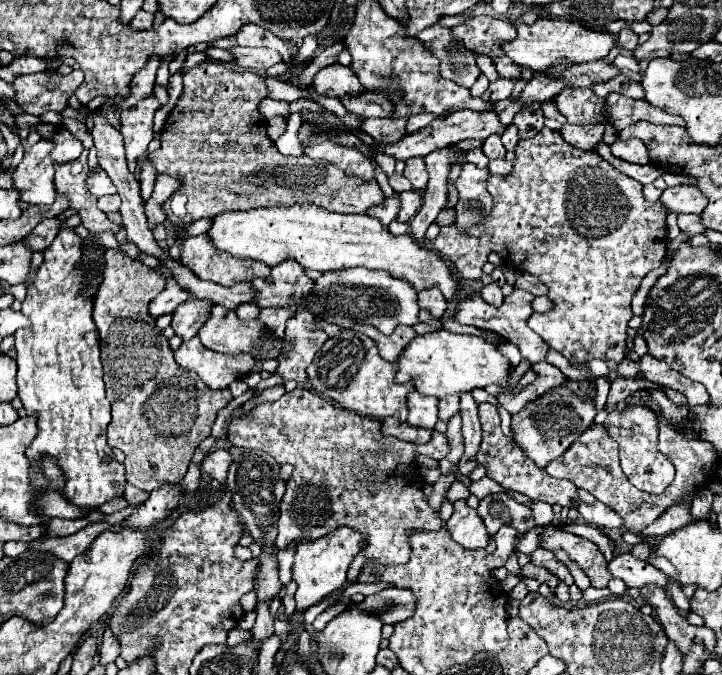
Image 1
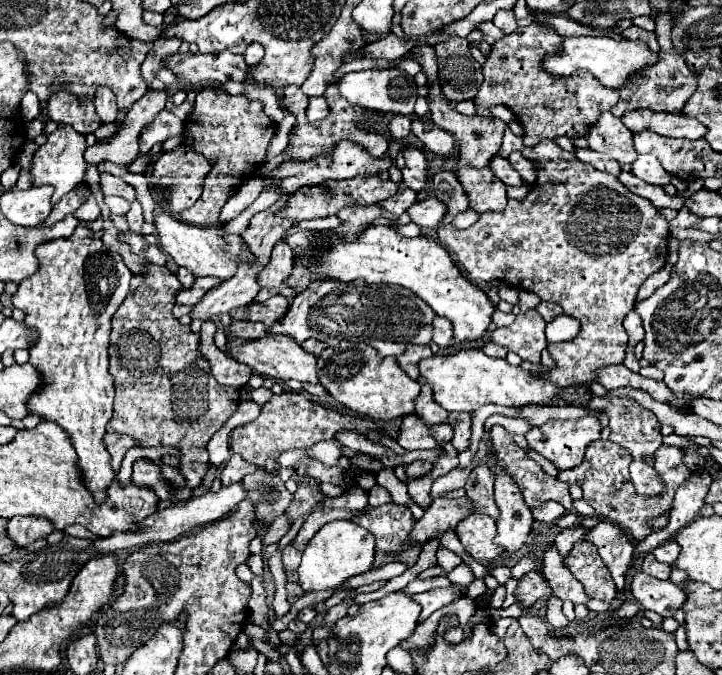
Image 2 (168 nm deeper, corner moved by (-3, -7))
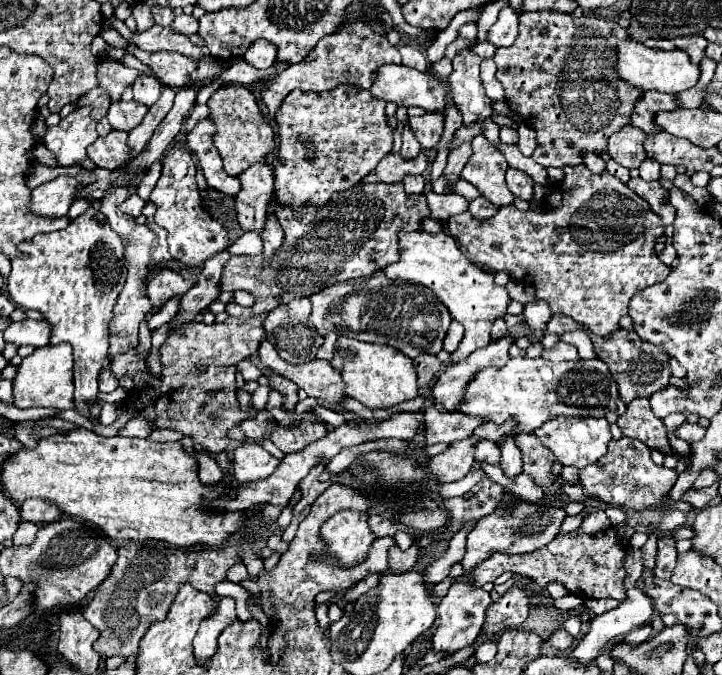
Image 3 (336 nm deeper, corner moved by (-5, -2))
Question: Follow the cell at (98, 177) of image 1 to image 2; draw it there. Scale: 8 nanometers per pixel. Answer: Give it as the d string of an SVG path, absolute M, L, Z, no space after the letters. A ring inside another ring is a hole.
M104 197L104 201L110 207L112 215L126 215L128 209L130 209L130 203L122 197Z

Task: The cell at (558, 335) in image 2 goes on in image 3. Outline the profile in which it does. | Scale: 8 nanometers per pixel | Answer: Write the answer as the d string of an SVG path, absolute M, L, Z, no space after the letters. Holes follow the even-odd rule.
M578 328L578 330L572 330L572 332L566 332L560 336L564 342L570 342L578 348L580 352L580 358L584 360L592 360L592 358L598 358L598 354L594 352L594 346L592 346L592 340L588 336L588 332L584 328Z

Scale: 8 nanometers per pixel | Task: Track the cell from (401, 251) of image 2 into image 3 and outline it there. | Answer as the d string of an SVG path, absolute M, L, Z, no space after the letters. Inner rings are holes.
M422 230L400 232L398 246L400 246L400 260L396 264L382 268L382 272L392 280L396 278L410 280L430 288L436 294L436 298L448 308L450 316L464 326L464 338L458 350L452 354L452 362L460 362L474 350L486 346L490 342L492 322L500 316L506 316L506 306L510 302L506 288L494 284L494 274L474 266L446 232L438 234Z

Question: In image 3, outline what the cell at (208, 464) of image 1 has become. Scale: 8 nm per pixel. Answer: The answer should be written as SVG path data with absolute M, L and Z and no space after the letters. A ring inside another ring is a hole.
M242 444L234 450L232 462L234 462L234 478L238 482L252 482L270 476L280 460L274 458L270 452L266 452L262 446Z

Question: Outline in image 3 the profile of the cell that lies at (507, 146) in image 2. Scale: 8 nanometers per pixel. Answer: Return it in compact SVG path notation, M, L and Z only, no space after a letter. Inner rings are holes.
M478 134L471 142L472 156L462 168L462 178L474 184L486 200L494 206L506 206L514 202L514 194L508 190L505 180L506 158L496 150L484 134Z

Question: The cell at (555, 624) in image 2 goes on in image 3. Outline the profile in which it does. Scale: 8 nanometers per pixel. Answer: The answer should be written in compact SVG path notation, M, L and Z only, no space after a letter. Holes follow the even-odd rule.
M558 628L558 630L548 638L548 642L550 642L554 648L566 652L566 650L570 650L570 646L574 644L574 636L568 634L564 628Z

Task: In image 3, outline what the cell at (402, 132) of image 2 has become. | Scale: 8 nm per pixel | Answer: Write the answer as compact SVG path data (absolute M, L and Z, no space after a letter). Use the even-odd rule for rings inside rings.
M426 112L424 116L412 116L410 130L414 132L416 140L422 144L424 150L436 148L442 136L442 130L444 130L444 116L438 112Z

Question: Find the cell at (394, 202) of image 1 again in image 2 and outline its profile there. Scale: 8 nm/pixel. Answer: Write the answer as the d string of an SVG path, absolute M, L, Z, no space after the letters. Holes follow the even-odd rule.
M400 183L398 193L394 197L390 197L388 201L380 203L380 207L390 211L390 213L394 213L394 215L402 215L416 199L418 199L418 193L412 191L410 187L404 187L404 183Z

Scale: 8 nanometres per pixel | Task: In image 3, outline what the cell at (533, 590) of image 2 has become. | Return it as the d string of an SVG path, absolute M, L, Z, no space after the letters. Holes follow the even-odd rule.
M512 586L498 602L492 602L486 612L484 634L496 634L508 626L520 626L528 618L530 596L526 590Z

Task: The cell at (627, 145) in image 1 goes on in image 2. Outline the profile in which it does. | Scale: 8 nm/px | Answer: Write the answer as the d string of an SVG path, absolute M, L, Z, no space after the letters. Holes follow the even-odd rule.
M638 155L638 159L632 163L632 173L646 183L652 185L666 185L670 183L670 175L662 169L660 161L654 155Z

